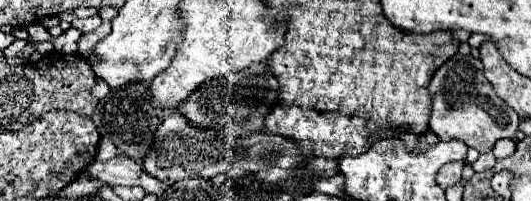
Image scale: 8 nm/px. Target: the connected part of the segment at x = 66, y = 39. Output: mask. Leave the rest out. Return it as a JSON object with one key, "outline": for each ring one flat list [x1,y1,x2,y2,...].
{"outline":[[70,28,68,32,64,32,62,36,58,36,58,38,52,38,52,44,54,44,54,50,58,50,58,52,66,52,66,54,70,54,70,52,78,52,76,50,76,42,78,42,78,38,82,36,82,32,76,28]]}

